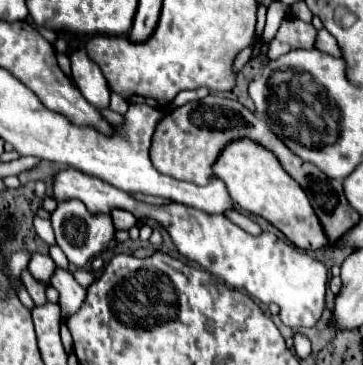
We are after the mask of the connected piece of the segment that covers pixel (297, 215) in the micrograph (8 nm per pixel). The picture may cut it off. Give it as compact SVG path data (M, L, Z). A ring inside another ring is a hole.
M250 138L230 140L216 164L214 174L226 182L226 188L232 200L248 214L262 216L272 226L276 226L296 248L300 250L318 250L326 246L326 236L322 234L322 226L298 182L282 168L278 158L264 148L262 144Z

